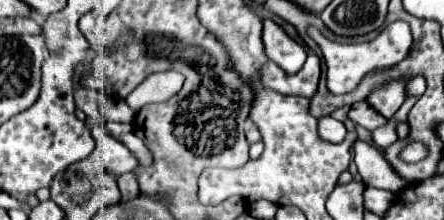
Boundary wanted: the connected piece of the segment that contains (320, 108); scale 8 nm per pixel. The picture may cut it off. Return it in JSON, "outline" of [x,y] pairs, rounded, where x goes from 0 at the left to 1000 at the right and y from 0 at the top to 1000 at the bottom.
{"outline":[[[723,359],[714,423],[700,441],[700,523],[709,523],[709,532],[745,523],[755,495],[764,495],[773,477],[795,477],[804,459],[827,450],[831,423],[836,414],[791,414],[777,432],[745,432],[732,395],[732,359]]]}

